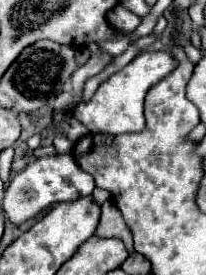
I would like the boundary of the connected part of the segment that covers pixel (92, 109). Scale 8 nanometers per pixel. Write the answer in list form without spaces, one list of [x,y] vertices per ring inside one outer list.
[[[141,52],[137,58],[133,58],[121,72],[113,74],[107,82],[103,82],[93,98],[85,104],[79,104],[73,112],[73,116],[87,126],[91,134],[109,134],[119,136],[127,132],[139,132],[145,128],[145,116],[143,116],[143,100],[151,86],[155,86],[163,76],[171,74],[175,66],[175,58],[169,52]]]

